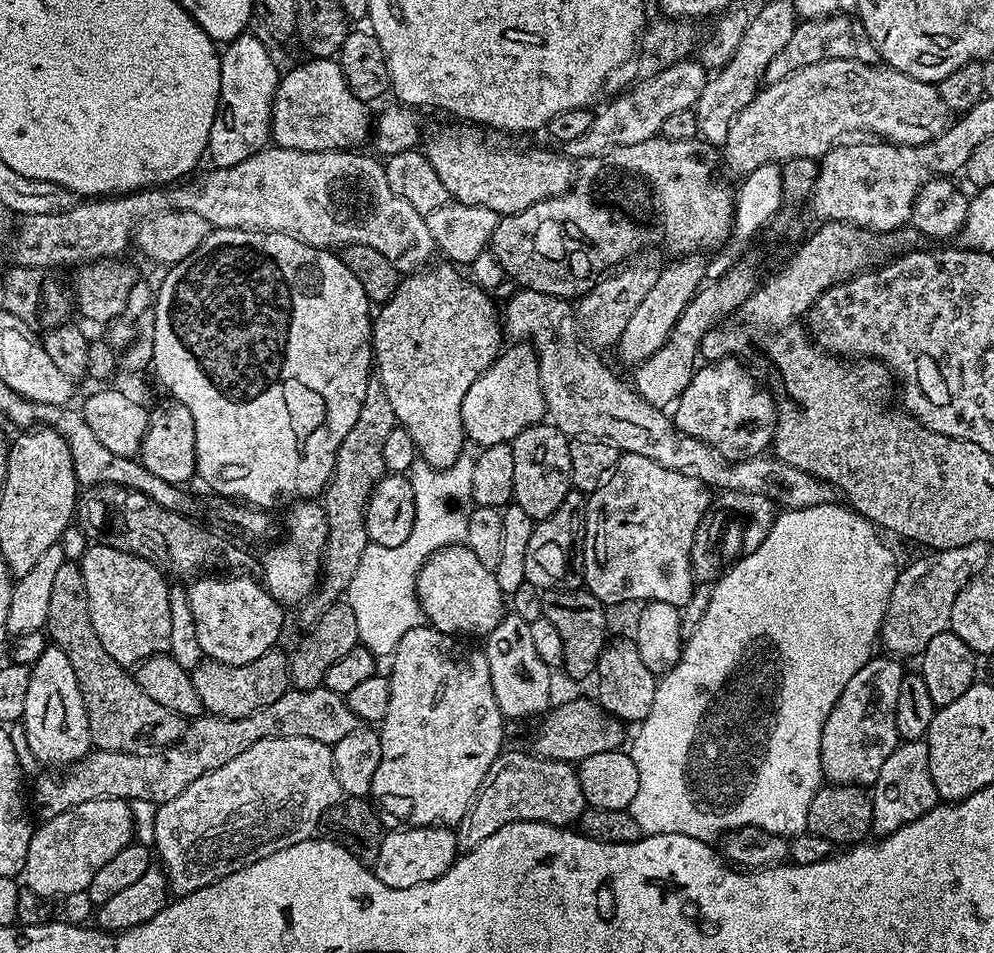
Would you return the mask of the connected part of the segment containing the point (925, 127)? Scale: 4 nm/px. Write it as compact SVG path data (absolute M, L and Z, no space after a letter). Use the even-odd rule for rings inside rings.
M830 59L826 62L812 63L810 66L798 68L786 78L771 81L768 85L765 85L760 89L752 102L750 102L744 110L740 111L733 120L727 134L727 139L722 147L722 158L723 161L725 158L727 166L732 171L738 173L738 176L745 176L754 171L756 167L768 163L784 164L789 160L794 159L821 159L830 149L839 147L840 145L847 143L849 138L855 137L852 136L855 132L869 132L869 134L872 135L869 137L879 138L881 141L889 144L918 146L919 144L929 144L930 141L939 138L939 136L949 127L950 119L948 120L948 117L950 117L950 111L942 102L942 98L939 96L939 90L935 84L927 84L921 80L915 80L906 74L902 74L898 70L894 70L887 66L881 66L879 63L863 64L857 60Z

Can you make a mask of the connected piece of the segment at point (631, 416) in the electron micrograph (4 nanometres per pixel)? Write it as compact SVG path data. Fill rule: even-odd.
M516 290L516 293L513 294L512 297L508 300L508 305L503 305L502 308L502 328L505 333L508 332L512 336L512 338L523 338L525 341L531 343L532 347L536 350L536 357L538 358L538 378L540 379L540 385L542 386L542 398L544 399L544 410L547 416L547 419L552 423L552 425L558 430L562 430L565 436L569 438L587 438L590 440L604 440L607 444L612 444L616 449L618 449L621 453L629 452L630 454L642 454L642 458L650 458L650 462L658 462L658 466L666 466L670 470L678 470L682 474L686 474L690 478L698 478L702 481L703 484L707 484L709 489L712 490L727 490L729 492L748 492L751 495L760 495L763 496L765 501L771 502L772 500L776 504L781 504L779 507L781 509L787 510L789 508L809 508L810 506L818 506L819 504L829 503L833 499L834 492L830 485L824 481L820 480L817 477L811 476L809 472L803 472L800 469L796 469L792 465L784 464L783 461L776 458L775 455L772 454L761 454L759 456L751 456L750 458L746 458L745 460L738 461L730 461L725 460L723 456L719 456L716 451L710 447L706 442L702 442L698 438L694 438L693 436L684 436L681 432L678 431L675 424L672 423L669 413L667 411L661 410L653 406L643 400L638 393L633 390L631 387L628 388L623 384L622 381L618 380L611 372L610 369L607 368L606 365L603 364L602 361L599 360L597 353L593 351L591 347L587 343L582 342L581 333L578 331L578 325L576 323L576 318L574 315L574 308L571 303L567 299L558 297L558 296L547 296L546 294L542 294L541 292L529 292L527 290Z

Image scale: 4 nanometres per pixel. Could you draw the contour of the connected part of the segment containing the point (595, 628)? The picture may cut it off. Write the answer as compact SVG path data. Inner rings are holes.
M554 588L543 593L542 616L557 628L562 638L563 675L584 680L595 673L600 652L609 639L608 616L604 612L607 612L605 604L580 588Z

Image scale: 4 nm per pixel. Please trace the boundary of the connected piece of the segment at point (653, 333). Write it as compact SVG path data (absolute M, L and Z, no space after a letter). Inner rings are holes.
M680 258L669 268L666 266L660 268L660 277L658 282L642 298L638 310L630 317L630 323L626 330L622 330L622 338L618 345L620 351L620 360L629 366L641 364L650 354L654 354L668 340L668 336L674 330L678 318L684 313L684 308L695 298L705 283L704 264L700 258Z

